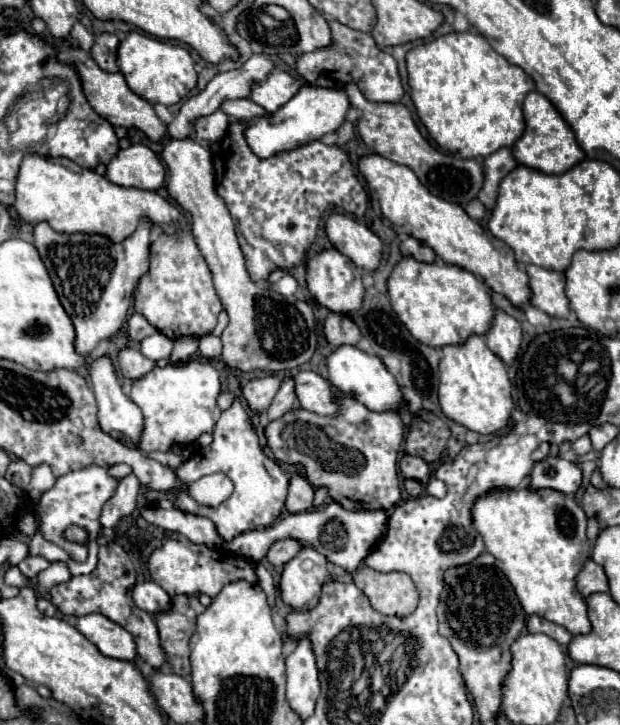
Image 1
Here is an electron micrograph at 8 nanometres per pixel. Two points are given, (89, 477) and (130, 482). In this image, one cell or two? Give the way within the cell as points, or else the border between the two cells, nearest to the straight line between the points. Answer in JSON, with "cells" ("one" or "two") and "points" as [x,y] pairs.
{"cells":"two","points":[[104,529],[104,527],[100,524],[99,515],[102,511],[103,505],[114,495],[115,489],[117,488],[119,481]]}

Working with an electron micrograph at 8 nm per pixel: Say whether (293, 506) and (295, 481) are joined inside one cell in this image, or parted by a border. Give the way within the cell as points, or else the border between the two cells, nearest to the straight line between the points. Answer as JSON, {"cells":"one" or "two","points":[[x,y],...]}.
{"cells":"one","points":[[291,494]]}

